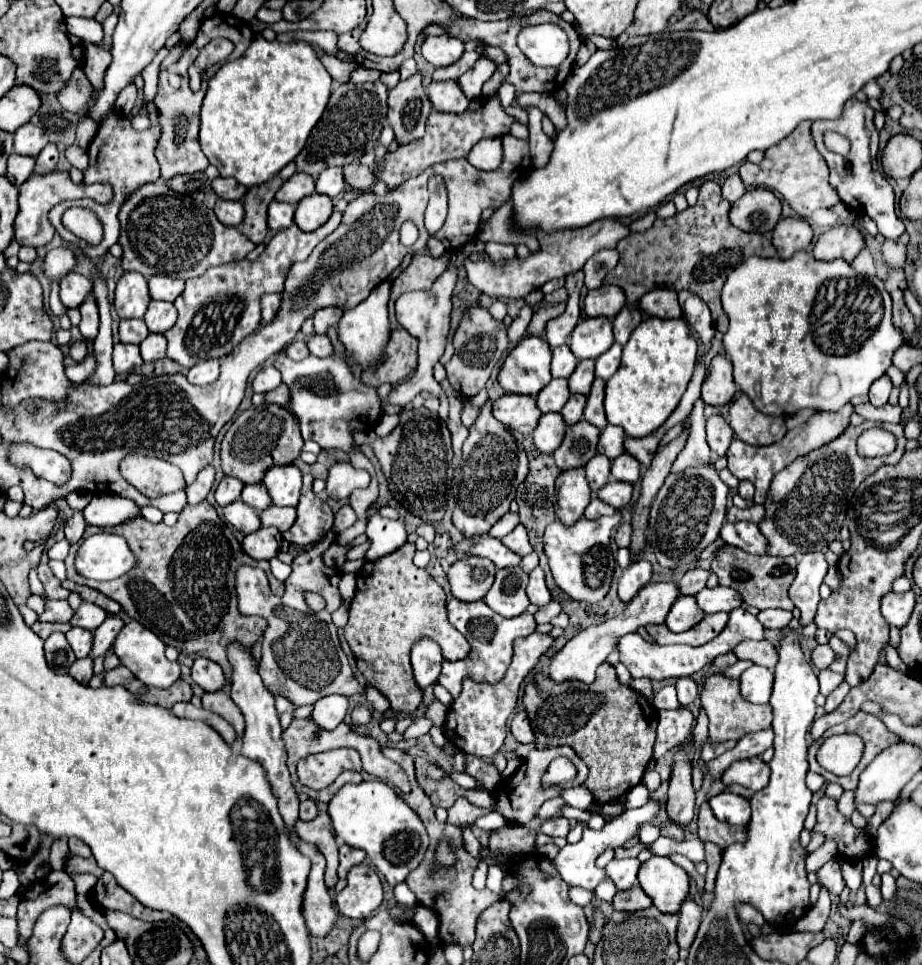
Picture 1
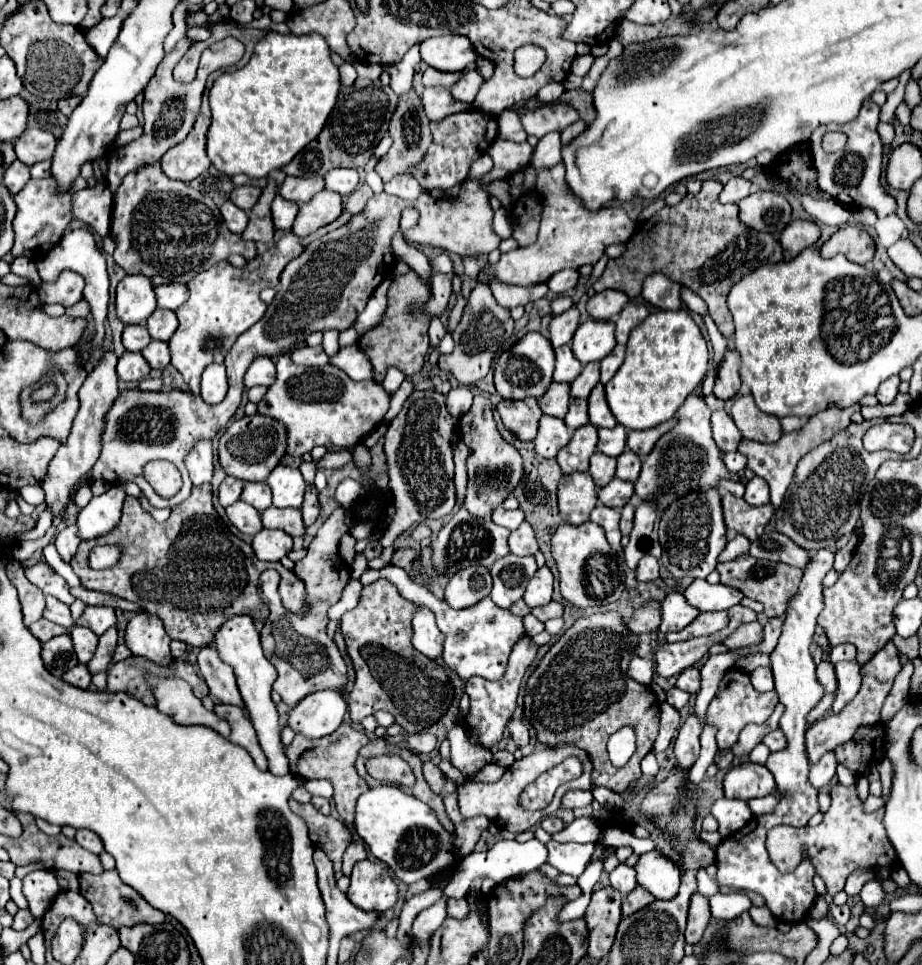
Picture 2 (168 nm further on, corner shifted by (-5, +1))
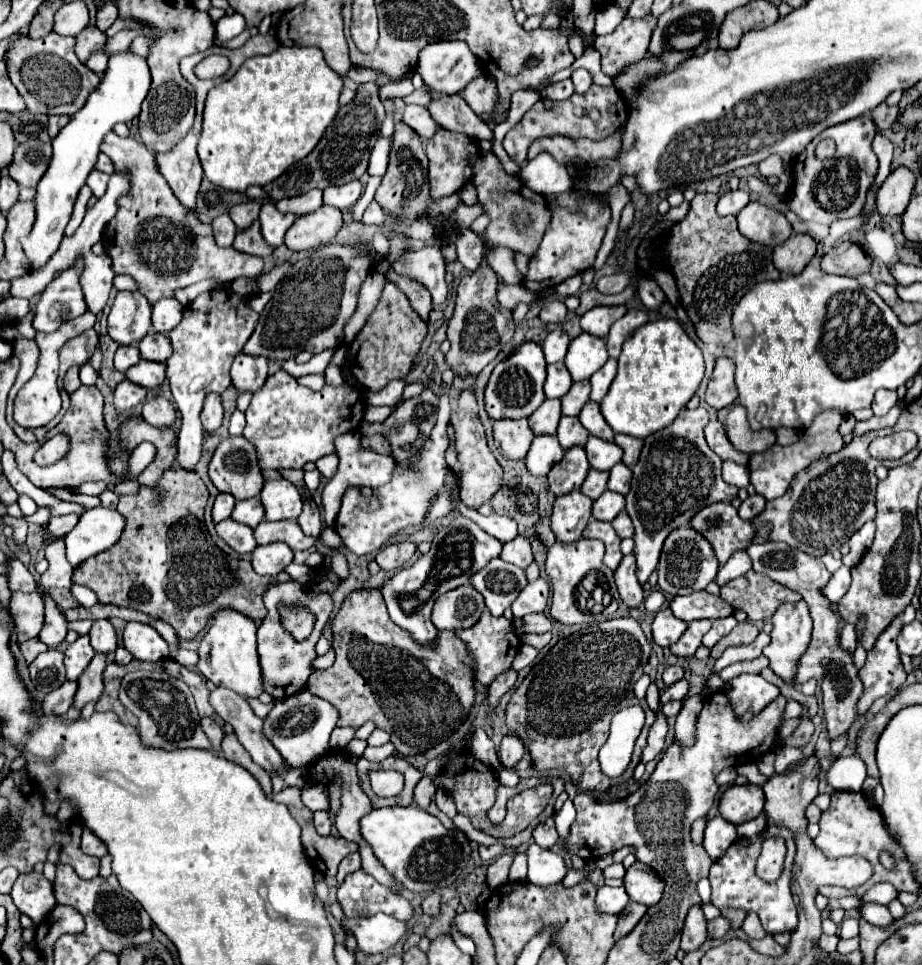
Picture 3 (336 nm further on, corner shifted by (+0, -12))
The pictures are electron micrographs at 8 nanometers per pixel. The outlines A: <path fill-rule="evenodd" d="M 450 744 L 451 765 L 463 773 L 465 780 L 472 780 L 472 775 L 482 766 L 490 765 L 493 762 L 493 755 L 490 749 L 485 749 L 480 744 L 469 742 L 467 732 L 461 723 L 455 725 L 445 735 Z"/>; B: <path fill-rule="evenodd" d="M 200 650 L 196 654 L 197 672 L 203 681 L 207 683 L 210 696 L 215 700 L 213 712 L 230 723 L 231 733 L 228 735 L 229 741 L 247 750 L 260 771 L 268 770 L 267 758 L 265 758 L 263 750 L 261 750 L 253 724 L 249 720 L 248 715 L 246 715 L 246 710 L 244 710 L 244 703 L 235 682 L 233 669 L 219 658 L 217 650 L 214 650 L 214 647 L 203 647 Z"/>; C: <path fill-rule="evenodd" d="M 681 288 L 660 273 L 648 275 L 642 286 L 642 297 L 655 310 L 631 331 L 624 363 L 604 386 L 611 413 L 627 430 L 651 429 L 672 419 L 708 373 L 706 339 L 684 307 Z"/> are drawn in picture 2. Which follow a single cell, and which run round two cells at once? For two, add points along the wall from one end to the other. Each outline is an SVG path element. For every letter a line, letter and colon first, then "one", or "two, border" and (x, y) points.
A: one
B: two, border (215, 702), (221, 701), (237, 704), (243, 708)
C: two, border (683, 307), (677, 310), (655, 309)

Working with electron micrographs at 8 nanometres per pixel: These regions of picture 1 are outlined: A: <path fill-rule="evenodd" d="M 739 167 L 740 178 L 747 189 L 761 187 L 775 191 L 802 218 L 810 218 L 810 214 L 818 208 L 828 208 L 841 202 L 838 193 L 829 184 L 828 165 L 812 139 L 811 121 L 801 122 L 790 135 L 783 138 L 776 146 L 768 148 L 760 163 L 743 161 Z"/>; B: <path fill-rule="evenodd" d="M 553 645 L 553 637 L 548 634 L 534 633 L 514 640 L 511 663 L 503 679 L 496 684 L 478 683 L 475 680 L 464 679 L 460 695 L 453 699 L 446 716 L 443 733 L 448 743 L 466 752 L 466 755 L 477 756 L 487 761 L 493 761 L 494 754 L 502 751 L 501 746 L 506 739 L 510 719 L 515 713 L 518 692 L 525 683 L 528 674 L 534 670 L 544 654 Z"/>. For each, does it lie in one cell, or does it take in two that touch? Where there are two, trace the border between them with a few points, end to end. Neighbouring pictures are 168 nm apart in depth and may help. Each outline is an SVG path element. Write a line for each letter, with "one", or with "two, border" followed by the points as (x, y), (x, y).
A: one
B: one

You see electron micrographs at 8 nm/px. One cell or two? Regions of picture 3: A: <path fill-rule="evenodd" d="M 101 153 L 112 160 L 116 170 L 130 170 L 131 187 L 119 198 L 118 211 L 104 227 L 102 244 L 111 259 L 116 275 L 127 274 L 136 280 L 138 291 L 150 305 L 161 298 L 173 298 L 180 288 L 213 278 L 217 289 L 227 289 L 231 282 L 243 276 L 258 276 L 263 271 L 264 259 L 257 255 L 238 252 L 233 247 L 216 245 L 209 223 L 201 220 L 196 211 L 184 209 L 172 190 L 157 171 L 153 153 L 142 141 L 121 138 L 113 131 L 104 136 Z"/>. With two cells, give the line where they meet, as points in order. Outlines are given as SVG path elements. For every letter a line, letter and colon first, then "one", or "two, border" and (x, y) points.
A: one

